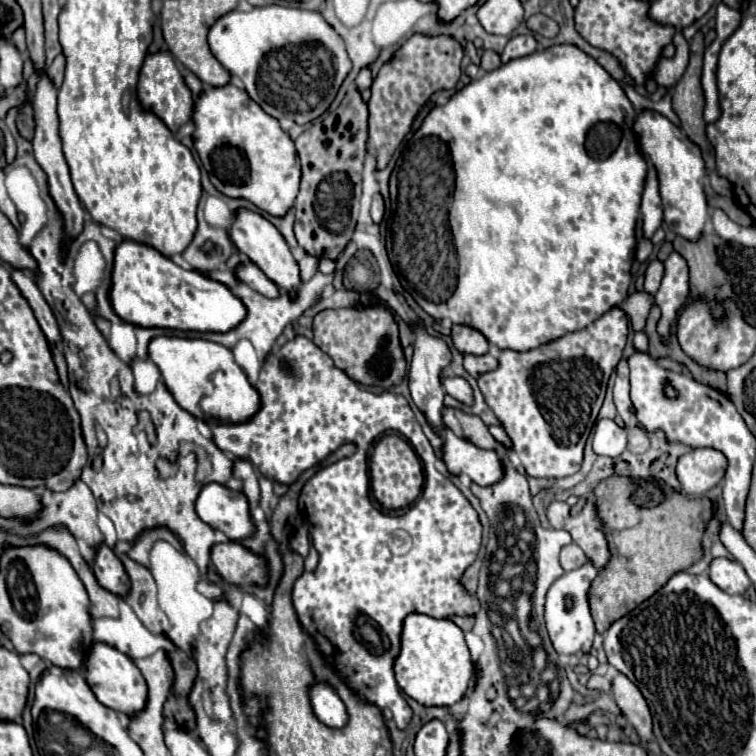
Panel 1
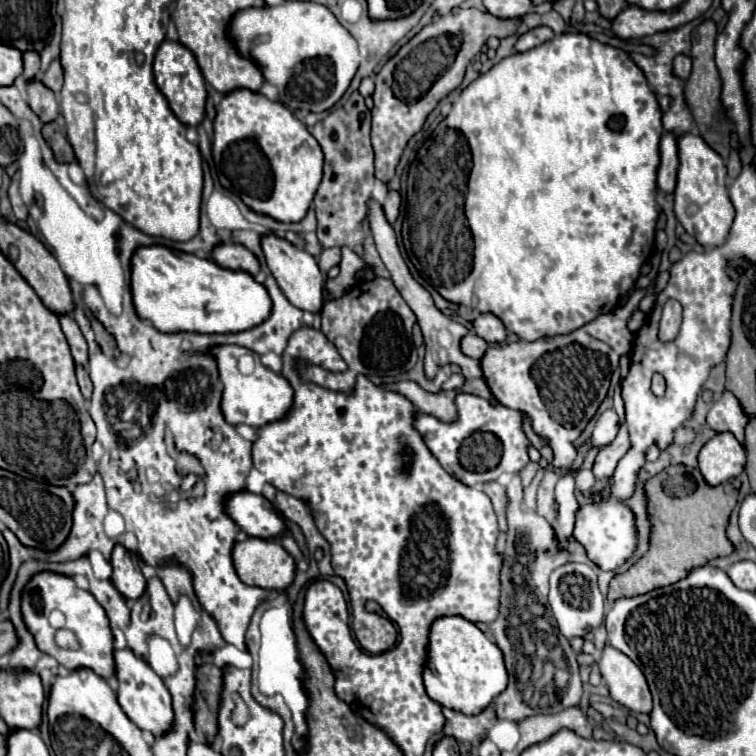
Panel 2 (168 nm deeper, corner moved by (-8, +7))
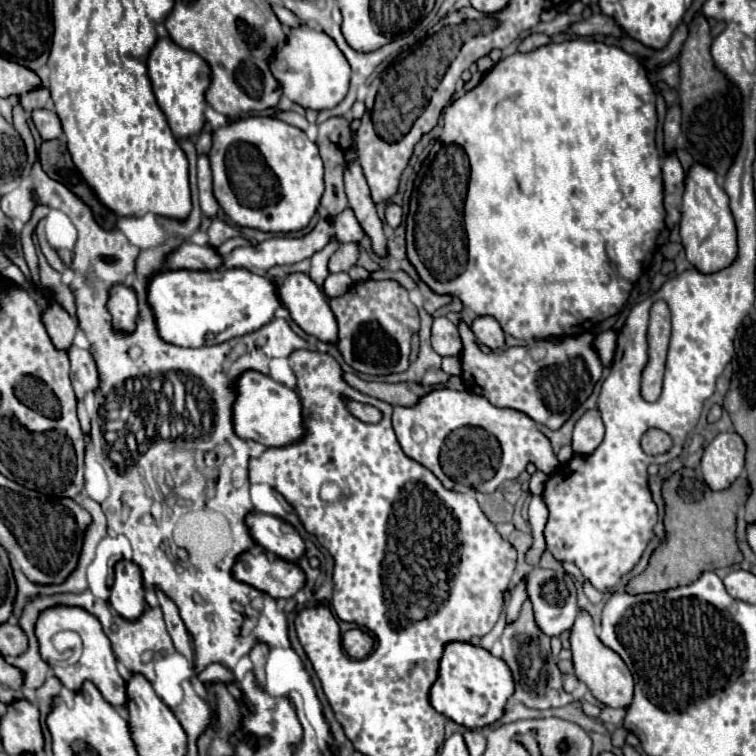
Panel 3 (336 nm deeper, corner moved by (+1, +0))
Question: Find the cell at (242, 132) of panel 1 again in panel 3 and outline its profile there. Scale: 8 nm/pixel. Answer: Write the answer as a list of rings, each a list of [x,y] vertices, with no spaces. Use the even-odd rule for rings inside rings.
[[[247,116],[217,128],[213,132],[209,162],[213,170],[213,194],[227,218],[239,226],[263,232],[297,232],[305,228],[317,212],[319,198],[323,194],[323,162],[319,158],[319,150],[303,130],[279,118]]]

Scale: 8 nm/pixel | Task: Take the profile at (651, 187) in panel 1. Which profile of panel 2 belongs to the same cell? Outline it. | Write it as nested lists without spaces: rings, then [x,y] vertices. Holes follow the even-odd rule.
[[[664,133],[660,139],[660,169],[658,169],[658,187],[664,193],[672,193],[676,187],[678,173],[678,145],[674,133]]]

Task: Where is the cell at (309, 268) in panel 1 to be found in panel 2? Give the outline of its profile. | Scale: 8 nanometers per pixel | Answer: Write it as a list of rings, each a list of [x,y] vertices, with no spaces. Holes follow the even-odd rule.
[[[332,247],[332,249],[326,249],[320,253],[320,269],[322,271],[330,271],[334,265],[340,263],[340,247]]]

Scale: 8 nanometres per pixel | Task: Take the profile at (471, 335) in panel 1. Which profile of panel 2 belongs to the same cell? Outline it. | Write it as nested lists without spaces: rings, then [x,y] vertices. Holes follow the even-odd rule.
[[[482,313],[474,319],[474,331],[486,341],[486,343],[504,343],[506,341],[506,327],[504,323],[492,315]]]

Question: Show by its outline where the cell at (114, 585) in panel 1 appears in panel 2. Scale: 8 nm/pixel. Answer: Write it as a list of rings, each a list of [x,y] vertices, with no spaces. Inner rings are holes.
[[[116,545],[112,551],[112,583],[126,599],[138,599],[146,591],[146,579],[138,565],[138,555]]]

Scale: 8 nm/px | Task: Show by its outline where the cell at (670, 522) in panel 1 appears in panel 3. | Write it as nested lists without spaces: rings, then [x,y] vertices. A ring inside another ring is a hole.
[[[675,474],[663,484],[663,500],[665,500],[663,524],[667,536],[653,550],[647,570],[627,582],[625,590],[629,594],[663,592],[669,588],[687,586],[695,582],[703,574],[703,570],[717,570],[717,568],[739,564],[743,560],[735,540],[735,514],[749,494],[749,484],[745,474],[731,488],[723,492],[713,492],[703,484],[699,500],[693,502],[685,502],[677,494],[681,478],[683,478],[681,474]]]

